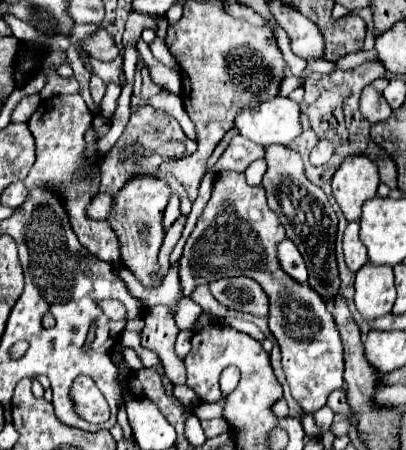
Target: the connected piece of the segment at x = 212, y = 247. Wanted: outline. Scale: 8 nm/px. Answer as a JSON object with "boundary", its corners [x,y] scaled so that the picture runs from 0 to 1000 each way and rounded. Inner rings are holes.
{"boundary":[[[537,382],[522,436],[453,547],[438,613],[458,662],[473,658],[483,636],[542,618],[611,613],[631,622],[665,662],[660,729],[695,778],[695,813],[719,884],[754,916],[778,916],[803,898],[813,871],[847,858],[842,756],[793,662],[759,631],[724,627],[690,596],[680,547],[695,529],[704,529],[700,507],[660,462],[650,418],[606,409],[596,382]]]}

